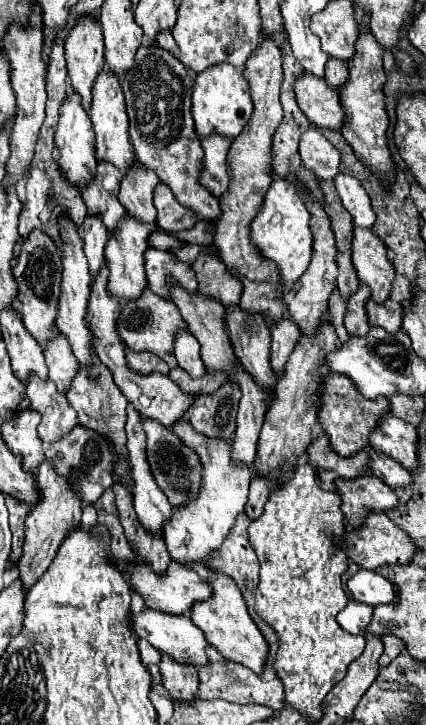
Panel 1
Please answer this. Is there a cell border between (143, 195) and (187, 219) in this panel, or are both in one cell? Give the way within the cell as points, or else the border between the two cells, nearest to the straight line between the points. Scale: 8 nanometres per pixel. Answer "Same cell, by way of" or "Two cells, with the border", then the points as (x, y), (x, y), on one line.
Two cells, with the border (156, 226), (158, 212), (155, 208), (155, 205), (153, 204), (153, 194), (155, 188), (157, 187), (157, 184), (160, 183)

